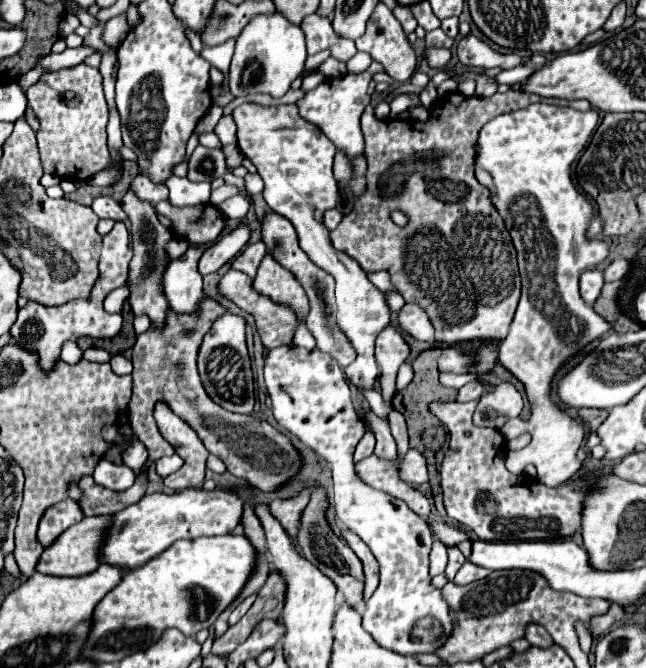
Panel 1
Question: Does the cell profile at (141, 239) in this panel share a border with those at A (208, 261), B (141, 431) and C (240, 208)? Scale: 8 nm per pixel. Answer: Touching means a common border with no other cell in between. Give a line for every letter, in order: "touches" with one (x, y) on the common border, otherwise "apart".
A: apart
B: touches (164, 321)
C: apart

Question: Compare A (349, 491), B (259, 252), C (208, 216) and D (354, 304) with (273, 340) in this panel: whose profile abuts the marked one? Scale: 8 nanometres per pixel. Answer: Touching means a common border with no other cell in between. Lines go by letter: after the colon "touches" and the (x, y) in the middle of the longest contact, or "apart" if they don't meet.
A: touches (280, 345)
B: touches (242, 271)
C: apart
D: apart

